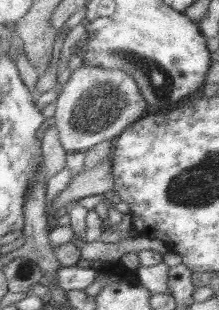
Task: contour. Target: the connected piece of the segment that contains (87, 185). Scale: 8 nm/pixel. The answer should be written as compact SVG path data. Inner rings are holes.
M109 154L99 165L70 178L70 182L64 190L57 194L52 201L50 217L59 208L67 208L70 204L84 197L103 195L108 191L112 191L113 187L111 155Z

